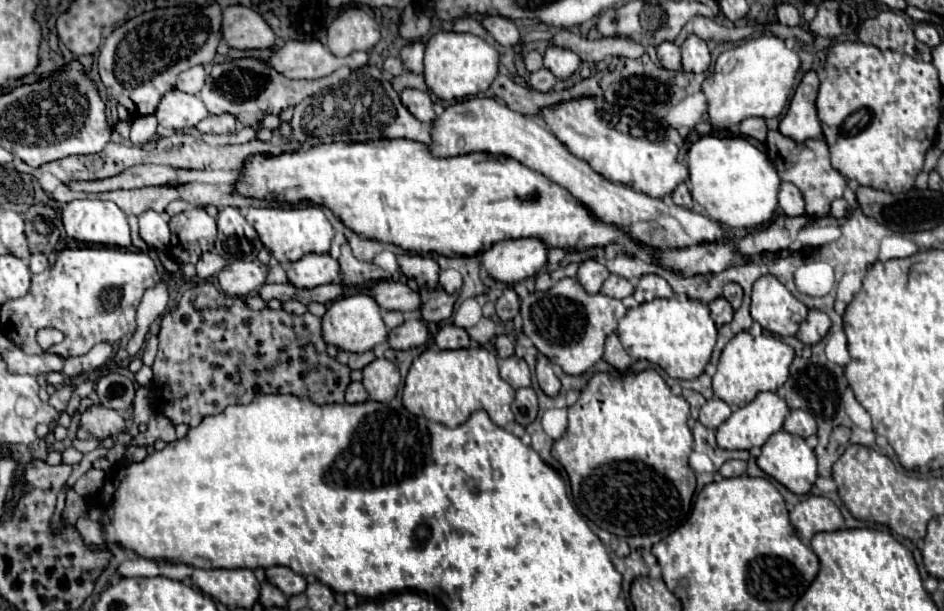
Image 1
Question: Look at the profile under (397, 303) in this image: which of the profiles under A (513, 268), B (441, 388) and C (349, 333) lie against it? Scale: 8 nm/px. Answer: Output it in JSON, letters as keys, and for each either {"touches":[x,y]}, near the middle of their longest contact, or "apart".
{"A":"apart","B":"apart","C":{"touches":[375,301]}}

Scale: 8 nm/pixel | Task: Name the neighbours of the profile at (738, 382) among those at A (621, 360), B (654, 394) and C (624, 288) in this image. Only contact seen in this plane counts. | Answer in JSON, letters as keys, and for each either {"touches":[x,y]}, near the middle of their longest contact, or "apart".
{"A":"apart","B":"apart","C":"apart"}

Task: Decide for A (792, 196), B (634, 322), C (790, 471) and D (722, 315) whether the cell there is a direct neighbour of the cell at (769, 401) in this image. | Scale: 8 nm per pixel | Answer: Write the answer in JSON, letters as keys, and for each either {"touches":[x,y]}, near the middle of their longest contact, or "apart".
{"A":"apart","B":"apart","C":{"touches":[770,436]},"D":"apart"}

